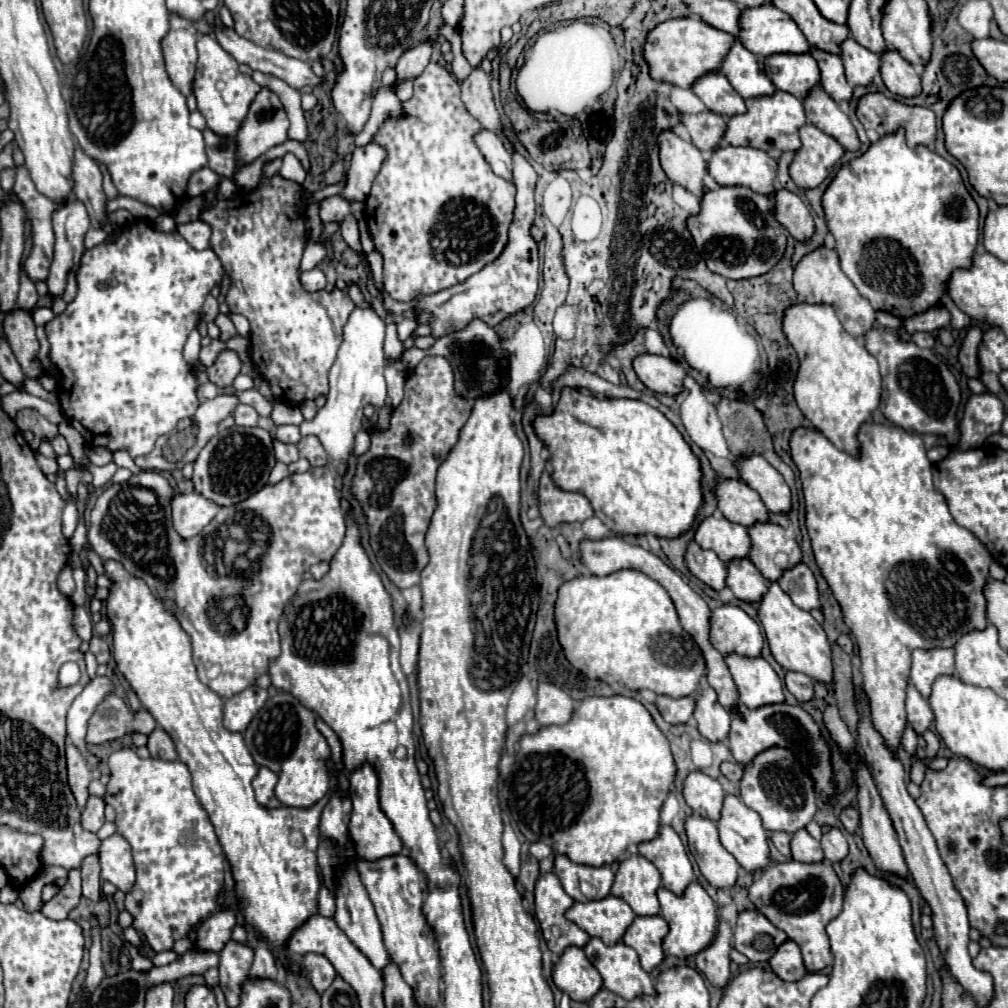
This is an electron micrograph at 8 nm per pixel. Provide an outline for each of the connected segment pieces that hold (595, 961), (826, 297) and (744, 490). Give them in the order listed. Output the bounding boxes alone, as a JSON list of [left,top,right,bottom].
[[584,937,656,999],[794,245,876,337],[712,479,768,527]]

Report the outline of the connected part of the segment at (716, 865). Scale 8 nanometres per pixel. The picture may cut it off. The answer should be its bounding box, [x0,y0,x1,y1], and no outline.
[684,815,738,889]

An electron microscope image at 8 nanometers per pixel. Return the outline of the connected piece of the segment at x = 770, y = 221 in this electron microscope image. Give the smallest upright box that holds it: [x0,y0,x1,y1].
[686,187,786,279]

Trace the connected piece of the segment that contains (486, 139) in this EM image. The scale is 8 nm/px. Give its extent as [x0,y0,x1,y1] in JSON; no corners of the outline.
[476,129,512,181]

